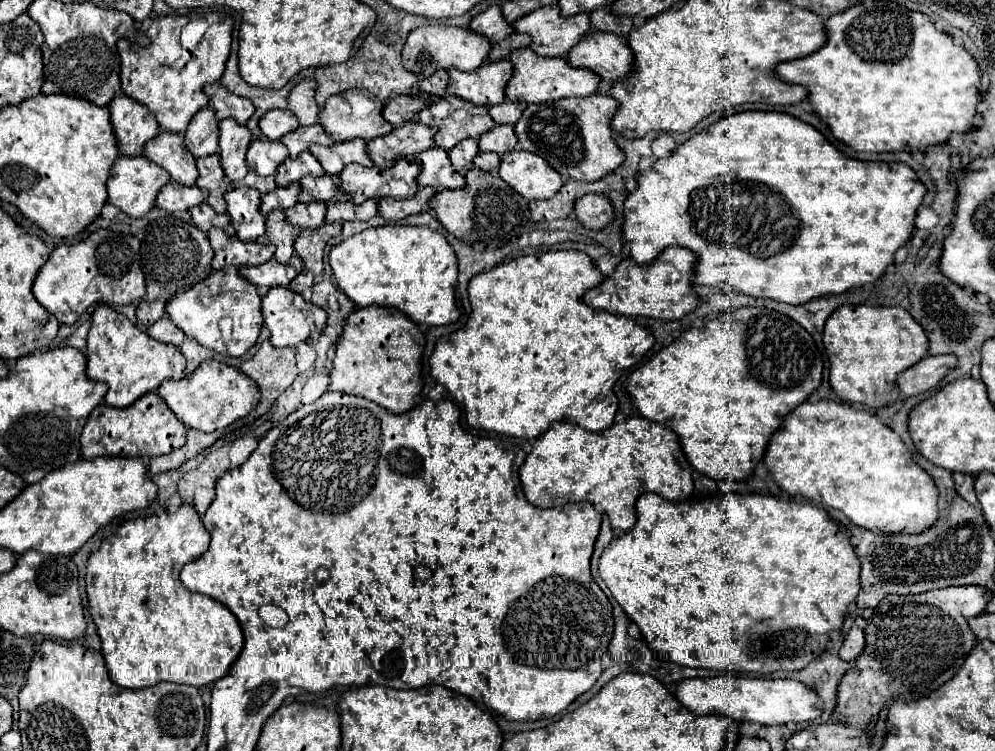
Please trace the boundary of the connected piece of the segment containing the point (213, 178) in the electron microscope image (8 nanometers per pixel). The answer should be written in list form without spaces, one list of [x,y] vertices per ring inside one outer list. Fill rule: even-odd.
[[[208,155],[208,157],[200,157],[198,161],[198,187],[208,189],[210,197],[208,197],[208,205],[216,211],[216,213],[226,213],[226,203],[224,203],[224,193],[228,191],[228,181],[224,177],[224,171],[220,167],[220,155]]]

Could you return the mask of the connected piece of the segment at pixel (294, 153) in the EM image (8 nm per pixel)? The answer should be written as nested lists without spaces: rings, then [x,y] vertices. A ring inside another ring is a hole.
[[[320,123],[310,125],[310,127],[298,127],[292,133],[286,133],[280,141],[284,141],[284,145],[290,151],[290,157],[296,159],[302,151],[306,151],[310,145],[318,143],[318,145],[334,145],[334,141],[330,139],[330,135],[324,131],[324,127]]]

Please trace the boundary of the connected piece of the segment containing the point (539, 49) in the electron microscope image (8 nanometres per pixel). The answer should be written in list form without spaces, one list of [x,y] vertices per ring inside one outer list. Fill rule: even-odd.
[[[540,7],[514,23],[514,29],[532,37],[530,49],[542,57],[566,57],[568,51],[590,31],[590,15],[560,17],[558,7]]]

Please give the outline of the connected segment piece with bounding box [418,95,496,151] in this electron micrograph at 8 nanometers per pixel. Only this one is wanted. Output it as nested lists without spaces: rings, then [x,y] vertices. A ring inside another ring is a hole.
[[[454,95],[436,99],[432,105],[422,109],[418,121],[438,129],[434,145],[446,151],[456,147],[462,139],[480,137],[496,125],[488,115],[488,107],[472,105]]]

